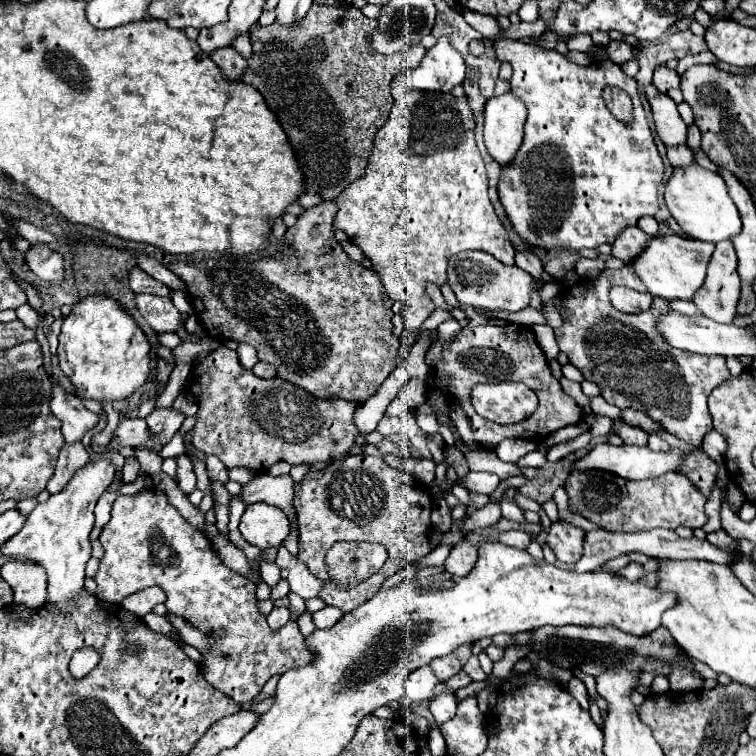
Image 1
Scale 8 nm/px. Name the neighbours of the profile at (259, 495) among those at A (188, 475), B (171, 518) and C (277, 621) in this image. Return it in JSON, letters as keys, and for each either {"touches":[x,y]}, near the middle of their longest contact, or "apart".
{"A":"apart","B":"apart","C":"apart"}

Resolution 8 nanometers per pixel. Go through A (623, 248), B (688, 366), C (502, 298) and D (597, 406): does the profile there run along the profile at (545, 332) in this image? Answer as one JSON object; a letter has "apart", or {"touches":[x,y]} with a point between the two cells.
{"A":"apart","B":{"touches":[556,340]},"C":"apart","D":"apart"}

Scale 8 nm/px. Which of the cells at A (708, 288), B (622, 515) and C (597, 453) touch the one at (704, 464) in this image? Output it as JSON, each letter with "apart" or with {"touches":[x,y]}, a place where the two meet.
{"A":"apart","B":{"touches":[692,484]},"C":{"touches":[682,459]}}

